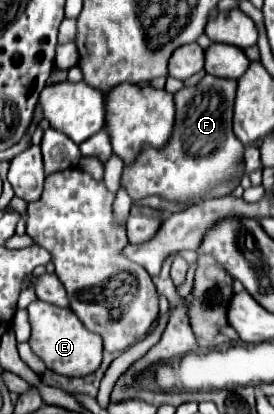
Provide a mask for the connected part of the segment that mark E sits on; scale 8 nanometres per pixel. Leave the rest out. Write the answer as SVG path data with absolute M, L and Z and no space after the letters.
M32 301L28 305L28 319L32 335L28 339L32 351L46 363L46 367L58 375L66 377L86 377L94 373L102 363L102 337L84 327L84 323L72 313L72 309L62 309L46 301Z

